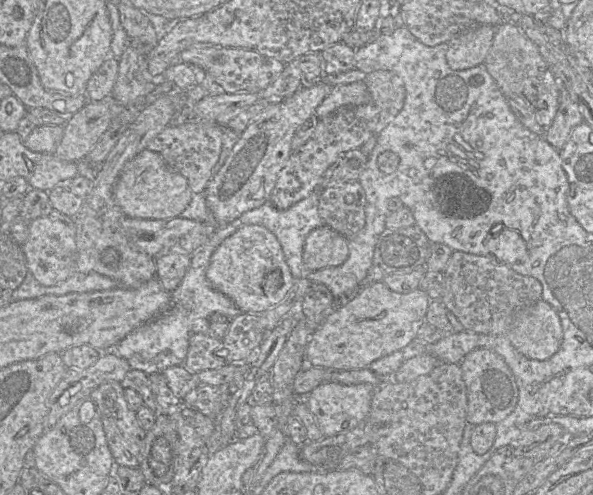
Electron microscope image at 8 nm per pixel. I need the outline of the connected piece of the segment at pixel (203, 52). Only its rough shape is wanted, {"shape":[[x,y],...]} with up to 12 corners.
{"shape":[[194,45],[179,62],[228,94],[261,93],[284,70],[248,49]]}

